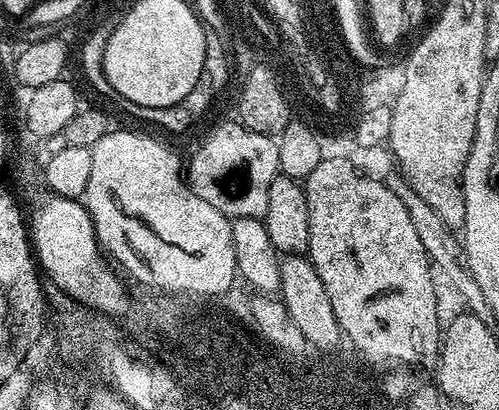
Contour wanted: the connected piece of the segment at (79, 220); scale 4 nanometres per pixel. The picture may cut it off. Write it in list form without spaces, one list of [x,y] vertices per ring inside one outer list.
[[[39,186],[30,192],[30,210],[28,229],[33,253],[42,257],[46,268],[70,293],[86,302],[100,304],[110,312],[112,298],[122,298],[124,292],[118,284],[112,282],[110,274],[96,264],[94,249],[99,246],[89,218],[88,211],[81,201],[68,199],[60,194],[54,194],[47,187]]]

